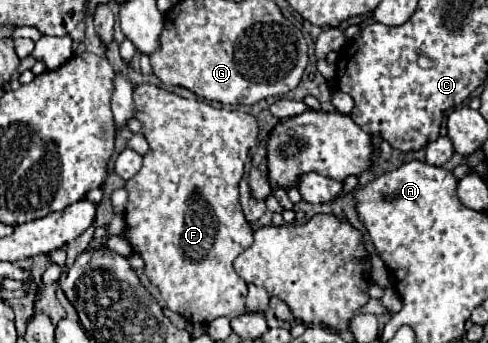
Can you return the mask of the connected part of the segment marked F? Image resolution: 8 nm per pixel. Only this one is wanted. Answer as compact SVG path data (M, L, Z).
M154 84L134 88L134 118L142 122L142 134L150 144L140 172L126 182L128 206L124 210L126 240L144 260L144 274L160 290L166 308L184 316L190 324L210 324L226 316L236 318L246 312L246 282L234 272L232 262L244 252L254 230L242 214L238 182L244 174L244 160L258 138L258 122L252 114L214 108L208 102L186 100Z

